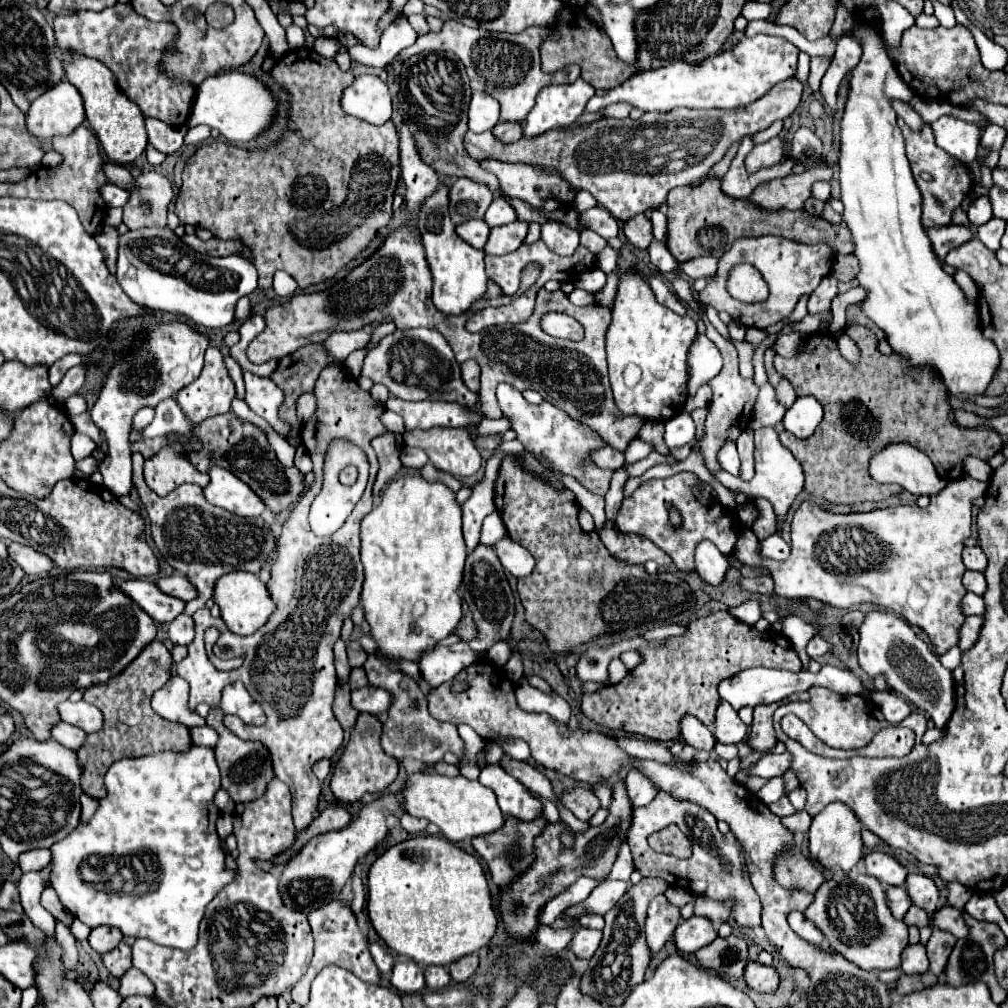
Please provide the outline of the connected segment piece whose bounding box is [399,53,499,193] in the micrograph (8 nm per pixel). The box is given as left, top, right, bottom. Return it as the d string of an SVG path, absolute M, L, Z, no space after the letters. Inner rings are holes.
M445 53L439 61L425 65L421 55L413 55L403 63L401 69L401 89L399 89L399 113L409 129L415 133L419 143L421 159L431 165L439 175L445 177L469 177L477 183L489 185L499 193L499 183L493 173L481 169L481 163L473 159L463 145L467 133L467 107L469 107L471 87L463 63L453 55Z

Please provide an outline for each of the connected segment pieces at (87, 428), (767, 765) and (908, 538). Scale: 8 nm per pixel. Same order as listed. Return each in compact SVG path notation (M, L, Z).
M83 413L83 415L77 415L77 417L69 417L69 421L73 421L73 427L77 433L85 433L89 435L97 447L103 445L103 437L101 437L101 431L93 425L89 413Z
M785 751L781 755L765 755L755 767L751 767L749 771L739 771L735 781L737 783L745 783L745 779L749 775L759 775L759 777L765 777L765 779L771 779L771 777L779 777L783 775L791 765L791 755Z
M959 477L957 481L947 483L941 493L933 495L927 509L921 509L917 505L903 505L851 515L825 513L811 499L805 499L793 515L793 547L787 561L762 558L759 541L751 529L741 529L741 537L737 537L737 549L733 553L743 565L749 565L753 569L763 567L763 571L769 573L775 581L775 595L789 599L817 599L831 607L845 609L867 601L881 605L891 613L901 613L901 617L907 619L911 625L921 627L929 635L935 651L943 655L945 651L957 645L957 631L965 621L965 615L961 613L961 599L965 595L965 587L961 583L961 577L965 573L961 551L963 541L971 537L971 501L983 497L985 491L985 481Z

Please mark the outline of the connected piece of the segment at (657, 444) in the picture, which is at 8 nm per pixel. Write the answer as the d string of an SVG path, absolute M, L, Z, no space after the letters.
M645 421L639 439L651 443L655 447L655 451L659 451L661 455L669 455L669 447L663 441L663 433L665 433L665 423L663 421Z

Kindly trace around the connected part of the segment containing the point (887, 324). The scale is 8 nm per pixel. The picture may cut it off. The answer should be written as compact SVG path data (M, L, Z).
M861 25L853 31L853 37L861 41L863 55L857 67L851 71L853 77L841 121L839 171L841 201L845 205L841 217L851 231L851 239L855 243L853 255L859 259L859 273L855 279L859 281L859 287L867 291L867 297L857 305L867 319L871 319L879 329L885 331L893 353L903 357L909 369L929 367L941 375L949 393L967 395L969 399L981 397L991 383L1001 357L993 341L985 339L981 333L977 303L969 301L963 289L955 283L953 275L943 271L943 263L937 259L925 227L921 225L921 193L915 185L905 155L905 143L901 129L897 127L897 115L891 107L891 99L911 99L913 91L909 85L905 85L905 81L901 81L901 75L897 73L893 61L883 47L881 35L873 27Z

